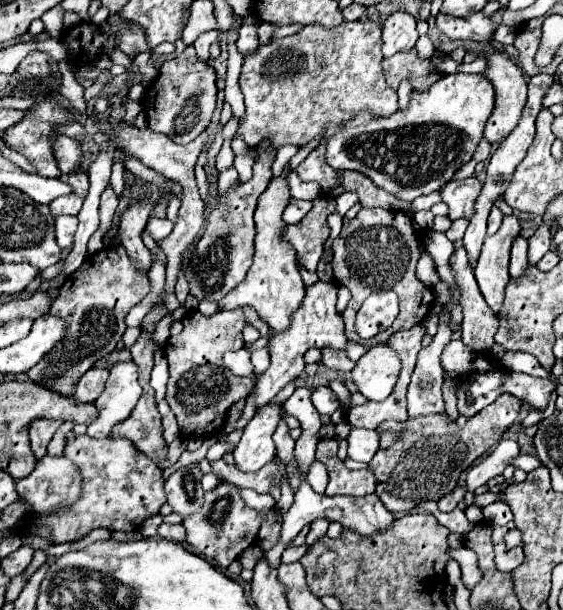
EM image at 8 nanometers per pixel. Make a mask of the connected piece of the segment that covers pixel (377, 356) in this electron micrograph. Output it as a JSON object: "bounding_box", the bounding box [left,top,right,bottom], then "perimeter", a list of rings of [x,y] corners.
{"bounding_box":[351,342,399,400],"perimeter":[[[381,342],[357,360],[351,376],[365,398],[385,400],[397,384],[399,368],[397,352],[387,342]]]}

